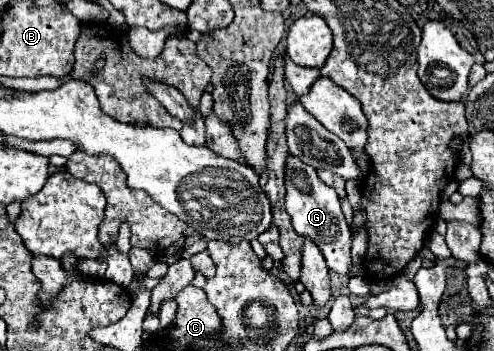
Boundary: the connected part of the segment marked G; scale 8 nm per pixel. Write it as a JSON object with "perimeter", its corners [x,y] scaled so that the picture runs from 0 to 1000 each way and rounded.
{"perimeter":[[[581,444],[577,467],[577,593],[589,615],[589,638],[601,667],[630,678],[654,718],[662,758],[690,781],[706,786],[711,769],[711,655],[694,621],[686,564],[678,541],[670,541],[662,524],[654,524],[642,501],[642,484],[617,462],[609,462],[601,444]]]}

